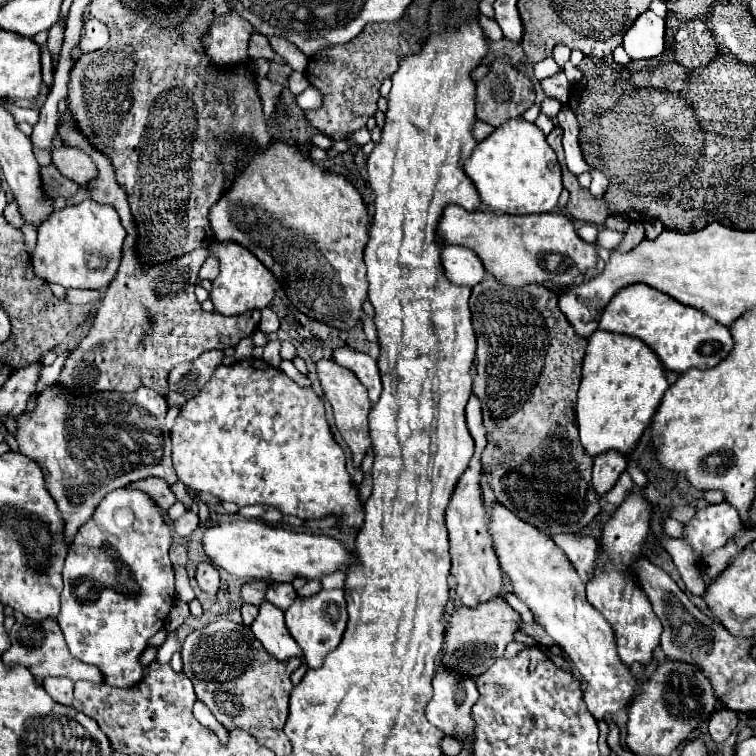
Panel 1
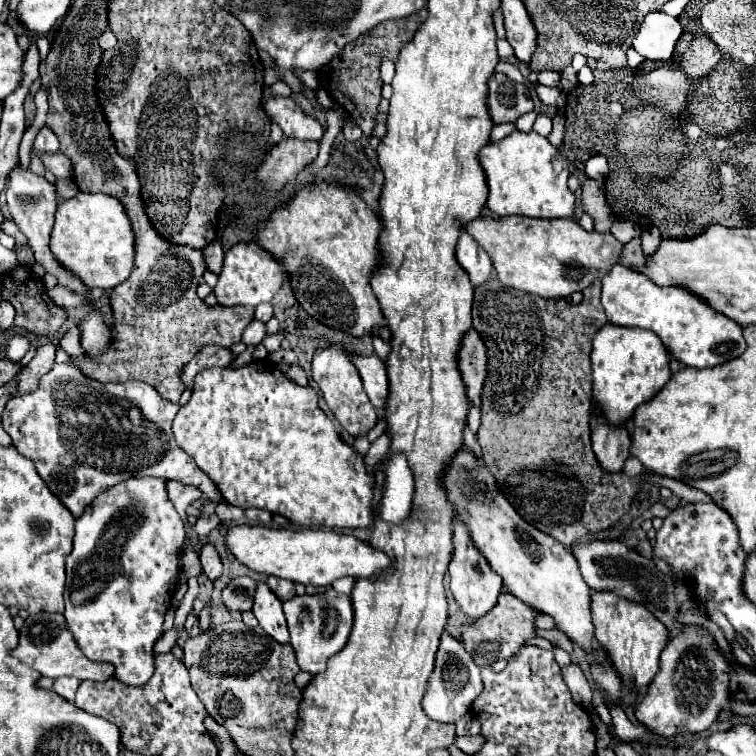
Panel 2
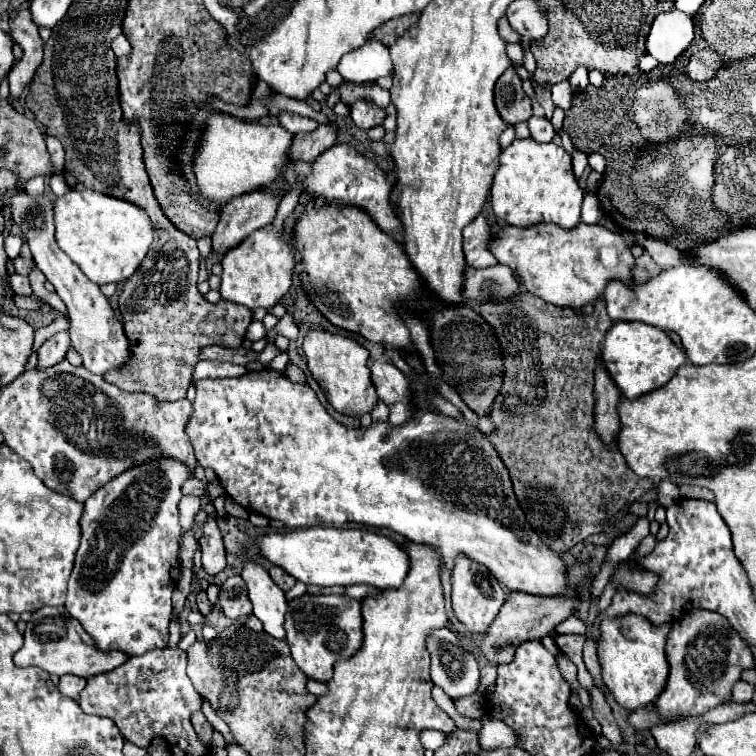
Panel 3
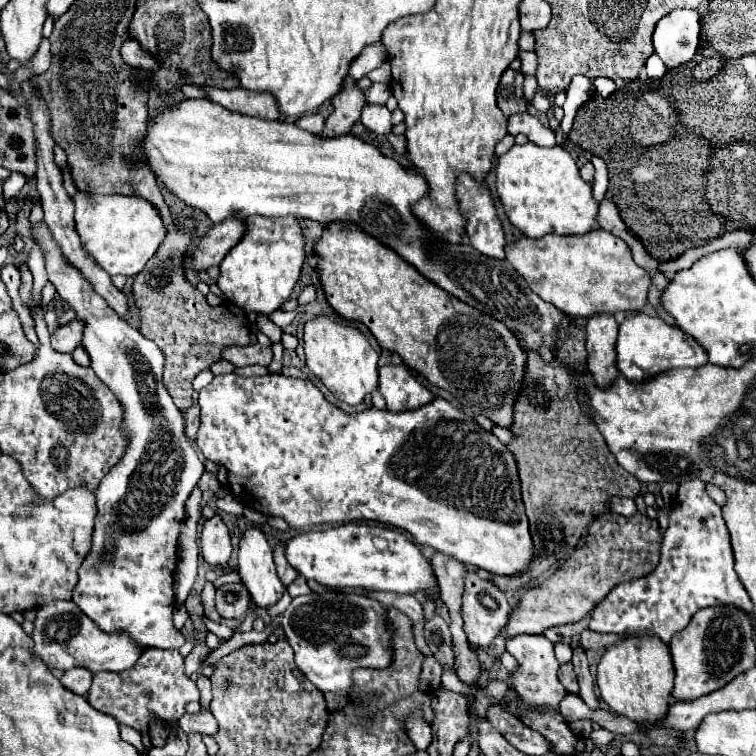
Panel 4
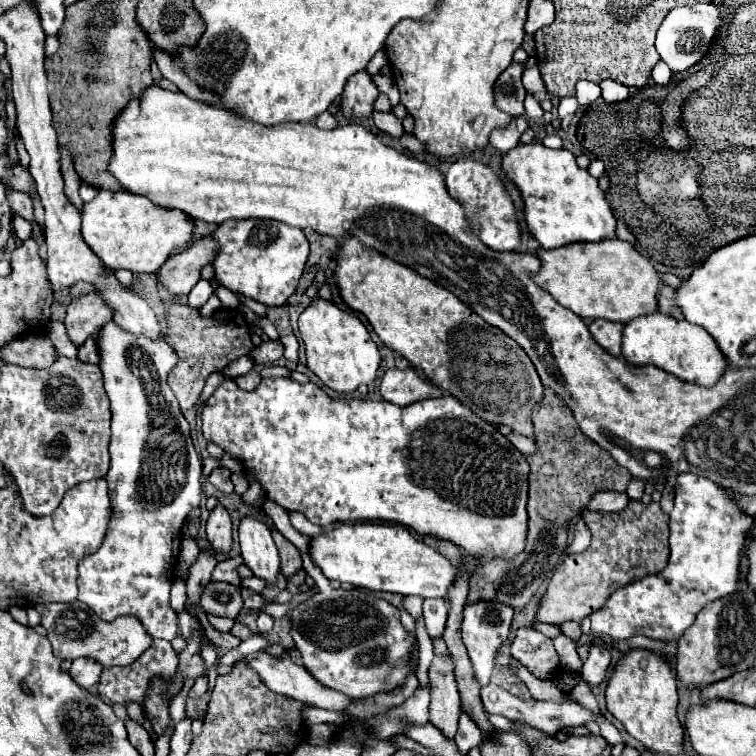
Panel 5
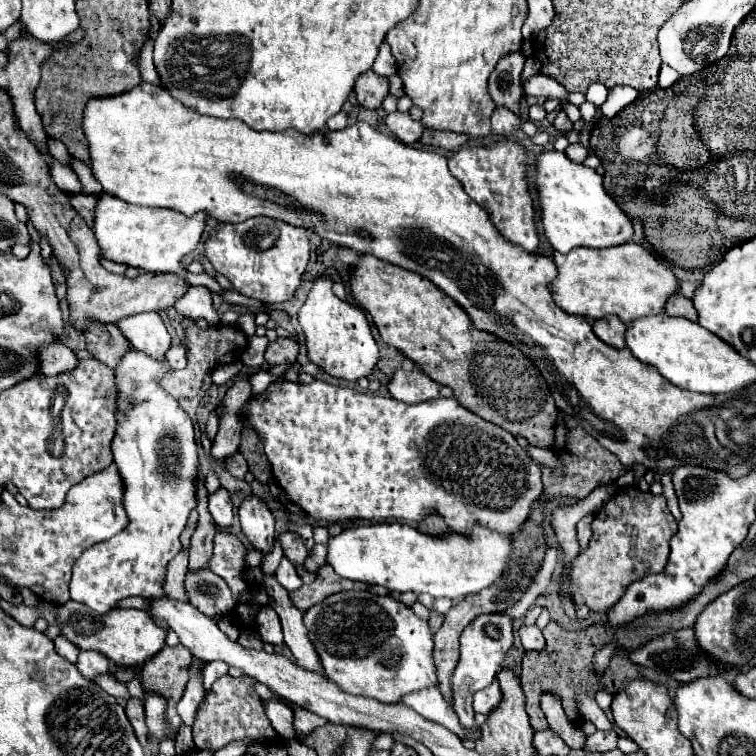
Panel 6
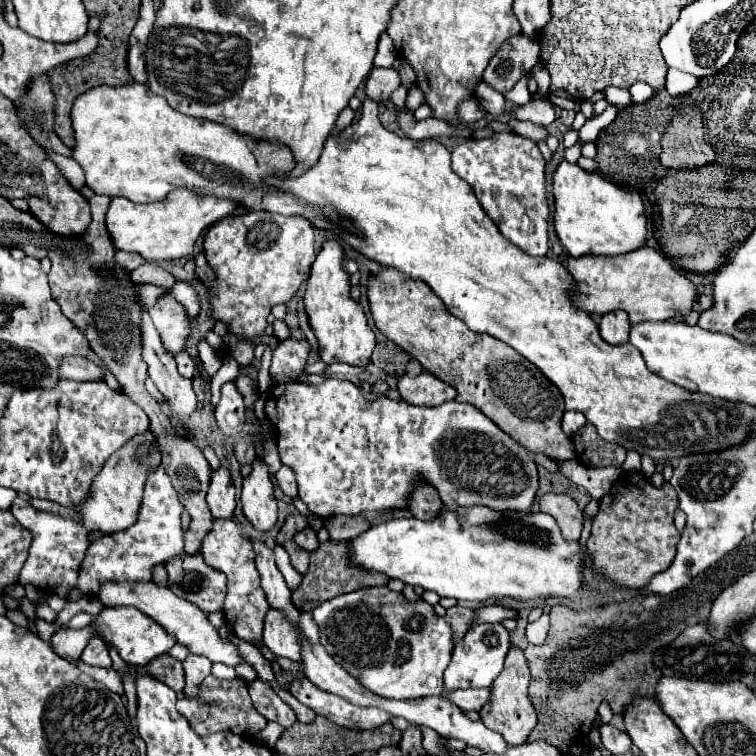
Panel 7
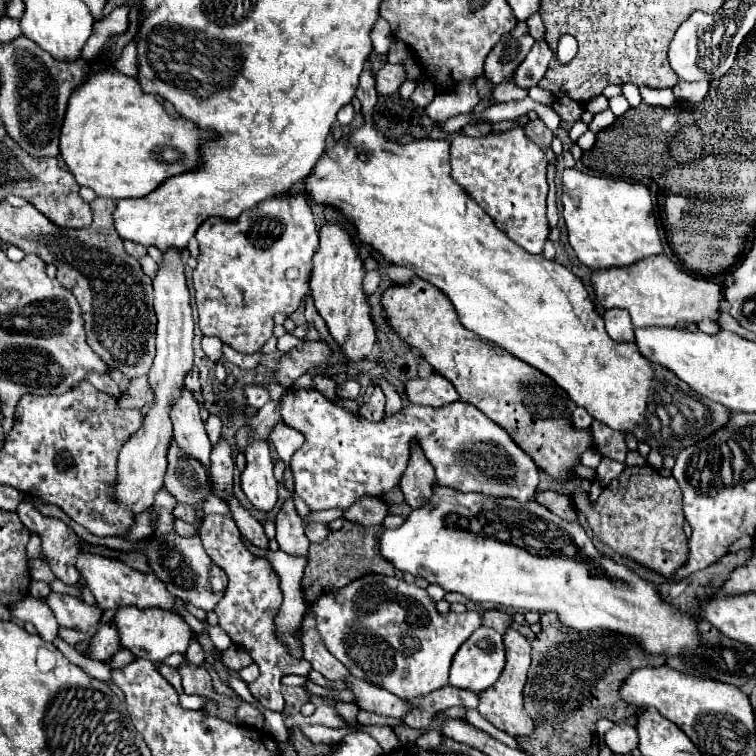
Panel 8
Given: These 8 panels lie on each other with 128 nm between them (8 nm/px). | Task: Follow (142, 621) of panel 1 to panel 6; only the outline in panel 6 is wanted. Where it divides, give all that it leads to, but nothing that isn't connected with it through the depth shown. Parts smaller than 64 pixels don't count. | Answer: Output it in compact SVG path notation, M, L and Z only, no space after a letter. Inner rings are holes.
M182 344L172 346L172 348L168 350L168 362L172 364L172 368L174 368L174 370L182 370L182 368L186 368L186 364L188 364L186 348L184 348ZM132 348L132 352L128 352L122 358L120 366L114 372L118 384L120 410L118 410L118 430L112 440L112 454L126 486L124 508L128 512L130 524L110 540L86 548L72 568L72 582L70 582L70 598L86 604L88 608L100 614L114 608L114 604L126 596L142 596L142 598L164 596L162 582L166 576L166 564L182 550L180 534L186 526L190 510L196 508L194 478L198 470L198 454L196 454L194 424L177 400L161 387L160 381L167 370Z

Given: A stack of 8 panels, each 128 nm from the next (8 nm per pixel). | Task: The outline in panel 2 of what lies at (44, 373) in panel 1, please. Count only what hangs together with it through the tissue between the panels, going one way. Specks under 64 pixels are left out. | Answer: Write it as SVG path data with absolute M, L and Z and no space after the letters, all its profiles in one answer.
M73 326L60 340L60 348L65 352L68 352L72 358L78 358L82 356L84 351L80 344L80 331L77 326Z

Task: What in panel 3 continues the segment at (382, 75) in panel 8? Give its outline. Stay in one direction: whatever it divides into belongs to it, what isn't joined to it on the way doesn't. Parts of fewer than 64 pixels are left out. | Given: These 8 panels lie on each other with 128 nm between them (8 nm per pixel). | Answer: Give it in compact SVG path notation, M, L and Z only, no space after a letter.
M326 122L320 124L314 132L310 134L296 134L294 142L292 142L292 156L296 160L314 160L320 152L324 152L326 148L334 146L338 138L338 126L334 122Z

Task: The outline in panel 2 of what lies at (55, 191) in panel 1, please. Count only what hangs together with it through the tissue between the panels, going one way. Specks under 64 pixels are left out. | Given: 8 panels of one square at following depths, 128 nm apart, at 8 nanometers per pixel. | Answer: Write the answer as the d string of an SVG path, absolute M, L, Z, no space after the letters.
M68 178L68 180L56 180L56 186L58 186L60 198L72 198L72 196L78 194L78 188L72 182L72 178Z

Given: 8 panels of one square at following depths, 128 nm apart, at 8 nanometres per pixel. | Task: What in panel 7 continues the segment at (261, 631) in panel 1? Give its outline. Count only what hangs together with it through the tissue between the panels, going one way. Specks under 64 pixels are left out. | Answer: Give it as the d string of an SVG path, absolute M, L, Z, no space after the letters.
M260 456L252 462L250 476L244 478L240 500L242 500L242 510L246 518L258 530L268 530L276 524L278 506L274 498L274 484L270 480L268 466Z

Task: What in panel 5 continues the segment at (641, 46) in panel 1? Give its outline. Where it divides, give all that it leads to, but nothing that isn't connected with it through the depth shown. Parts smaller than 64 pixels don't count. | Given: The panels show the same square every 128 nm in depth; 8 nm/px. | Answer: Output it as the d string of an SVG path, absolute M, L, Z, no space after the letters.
M708 2L708 4L676 6L668 12L668 16L658 28L656 50L662 62L666 62L672 72L684 72L708 54L708 46L712 46L712 42L718 38L722 26L724 26L724 16L720 4Z

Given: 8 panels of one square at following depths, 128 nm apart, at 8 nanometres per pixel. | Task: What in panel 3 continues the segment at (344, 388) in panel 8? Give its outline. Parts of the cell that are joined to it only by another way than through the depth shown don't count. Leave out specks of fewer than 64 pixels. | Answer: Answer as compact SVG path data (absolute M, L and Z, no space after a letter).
M262 370L256 374L244 374L238 378L222 378L222 380L198 380L196 382L196 400L192 402L194 406L194 414L188 422L188 436L192 440L194 446L194 454L200 466L204 468L212 468L220 480L220 484L224 486L226 494L236 500L240 506L244 506L248 512L256 512L262 514L266 518L272 520L280 520L284 522L288 528L308 528L308 526L318 526L318 524L332 524L332 526L340 526L344 522L358 522L358 524L368 524L368 526L378 526L378 528L390 528L402 536L406 536L412 542L420 542L426 544L430 548L434 548L444 560L456 560L456 556L468 556L470 560L486 566L492 576L508 586L510 590L518 590L518 592L528 592L528 594L540 594L540 596L556 596L560 592L566 592L566 566L560 560L560 556L556 552L552 552L540 538L538 534L530 528L530 524L524 518L524 512L516 500L514 488L512 488L512 480L508 474L508 468L504 466L500 454L496 452L496 448L488 442L486 434L482 434L476 426L470 426L466 422L458 422L456 418L444 416L440 412L428 410L422 414L416 414L410 422L406 422L404 426L388 426L388 422L372 422L372 426L368 428L348 428L340 422L336 422L326 408L320 404L320 400L316 398L316 392L308 386L308 384L296 384L290 382L284 374L274 372L274 370Z

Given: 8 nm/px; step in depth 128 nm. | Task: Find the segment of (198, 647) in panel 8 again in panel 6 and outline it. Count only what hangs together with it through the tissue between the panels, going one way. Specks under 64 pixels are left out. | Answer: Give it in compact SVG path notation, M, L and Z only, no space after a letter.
M194 660L194 662L190 664L190 680L188 680L188 684L186 684L186 690L184 690L182 700L178 702L178 714L180 714L182 722L188 724L188 726L192 726L194 716L196 716L196 710L198 710L200 702L202 702L204 696L206 696L206 692L204 692L204 682L202 682L204 666L206 666L204 660Z

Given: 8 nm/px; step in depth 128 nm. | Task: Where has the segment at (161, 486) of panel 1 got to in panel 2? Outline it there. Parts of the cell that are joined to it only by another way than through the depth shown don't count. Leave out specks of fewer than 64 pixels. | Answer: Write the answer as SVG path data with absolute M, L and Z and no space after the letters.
M168 482L168 494L170 494L170 500L174 502L178 514L182 516L182 520L186 520L186 508L194 502L194 500L200 500L202 498L202 492L196 488L196 486L188 486L188 484L178 484L178 482Z

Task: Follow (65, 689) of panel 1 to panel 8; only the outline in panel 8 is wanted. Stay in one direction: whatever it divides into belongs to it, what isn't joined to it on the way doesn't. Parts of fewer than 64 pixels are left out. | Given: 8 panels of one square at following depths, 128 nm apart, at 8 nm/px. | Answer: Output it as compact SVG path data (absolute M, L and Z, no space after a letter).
M100 624L98 632L92 636L92 644L88 656L94 660L110 660L114 652L120 648L120 638L116 632L116 624Z

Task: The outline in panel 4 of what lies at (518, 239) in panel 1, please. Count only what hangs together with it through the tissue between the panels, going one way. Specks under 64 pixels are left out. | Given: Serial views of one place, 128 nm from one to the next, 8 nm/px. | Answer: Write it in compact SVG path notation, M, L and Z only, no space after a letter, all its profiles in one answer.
M598 228L584 236L544 236L540 240L520 238L506 246L506 260L526 280L526 284L544 300L572 318L590 318L592 314L616 314L616 312L640 312L648 304L648 288L652 284L650 274L640 268L630 254L626 242L610 232Z

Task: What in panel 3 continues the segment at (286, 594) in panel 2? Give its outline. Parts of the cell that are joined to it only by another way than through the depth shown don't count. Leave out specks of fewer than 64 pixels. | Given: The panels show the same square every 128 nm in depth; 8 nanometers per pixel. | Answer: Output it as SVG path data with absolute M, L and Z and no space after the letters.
M274 564L268 568L270 570L270 576L272 576L272 580L284 590L284 592L288 592L294 584L296 584L296 580L292 580L292 576L288 576L282 568L276 568Z

